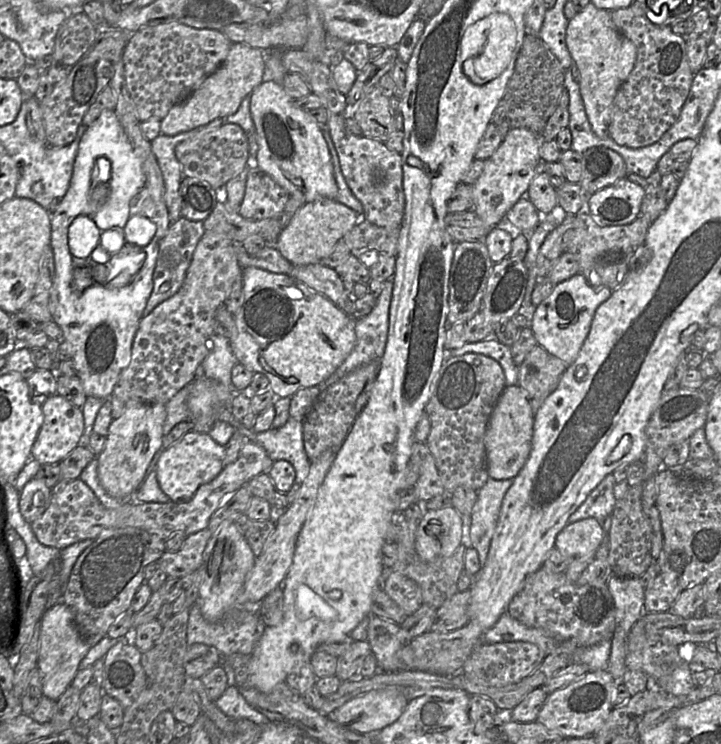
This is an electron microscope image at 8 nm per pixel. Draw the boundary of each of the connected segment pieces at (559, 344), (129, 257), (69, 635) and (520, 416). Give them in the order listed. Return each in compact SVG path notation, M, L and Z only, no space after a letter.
M578 273L555 284L551 293L535 309L531 329L538 345L570 366L587 338L597 308L612 295L606 286L592 286Z
M123 245L124 247L106 262L106 285L111 287L125 286L131 283L144 261L143 247Z
M61 601L47 608L41 618L37 667L42 677L42 694L57 701L71 685L82 659L90 646L83 640L74 623L70 608Z
M519 385L505 387L490 415L485 434L489 478L506 480L518 475L531 452L534 416L526 392Z

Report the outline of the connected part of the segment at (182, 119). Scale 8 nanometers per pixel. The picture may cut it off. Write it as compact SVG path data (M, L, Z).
M232 43L224 62L186 99L174 105L160 120L162 134L173 136L234 114L242 100L265 79L265 52L244 43Z

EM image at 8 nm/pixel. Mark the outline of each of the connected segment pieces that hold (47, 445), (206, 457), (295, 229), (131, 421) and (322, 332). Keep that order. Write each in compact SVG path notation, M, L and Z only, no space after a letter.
M55 394L42 404L44 421L31 458L41 465L60 463L77 446L84 431L82 408Z
M191 430L161 451L155 467L159 486L171 501L188 501L199 486L209 483L222 471L224 456L225 446L215 442L208 433Z
M320 198L313 202L305 203L293 216L290 223L282 230L274 246L280 254L294 266L321 263L321 260L329 256L335 245L364 218L351 208L337 202L334 199Z
M137 403L128 405L118 418L112 420L104 448L97 455L98 479L108 495L134 500L134 493L144 481L151 460L162 449L166 415L165 404Z
M253 266L242 268L242 275L242 304L233 315L233 333L229 338L238 363L253 373L264 374L270 382L270 390L278 398L291 398L299 389L325 381L345 361L356 344L355 319L291 275Z

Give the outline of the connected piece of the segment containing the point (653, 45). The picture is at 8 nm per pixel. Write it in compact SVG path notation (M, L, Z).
M632 4L627 8L612 10L611 19L618 31L634 43L637 57L633 70L613 100L608 132L621 146L641 148L657 142L676 122L688 97L694 74L689 66L684 38L674 34L670 26L651 23L639 5Z

